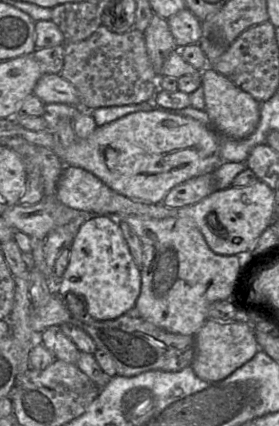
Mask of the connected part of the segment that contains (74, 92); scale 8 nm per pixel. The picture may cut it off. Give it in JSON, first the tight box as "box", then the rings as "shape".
{"box":[33,73,80,106],"shape":[[[45,73],[37,81],[33,94],[45,104],[63,103],[80,106],[78,90],[61,74]]]}

